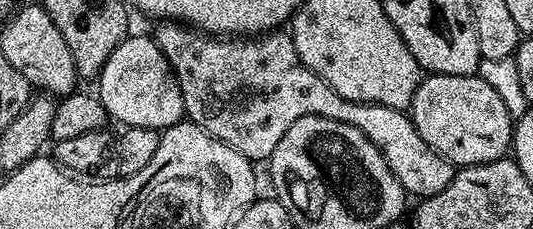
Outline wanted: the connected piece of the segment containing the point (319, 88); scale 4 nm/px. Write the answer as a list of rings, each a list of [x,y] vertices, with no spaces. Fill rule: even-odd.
[[[171,20],[161,21],[157,26],[160,27],[154,31],[154,37],[182,88],[187,121],[201,126],[211,138],[225,142],[230,148],[242,152],[242,156],[246,156],[249,160],[271,159],[274,148],[278,148],[278,140],[282,140],[282,136],[290,132],[290,124],[294,124],[294,120],[302,120],[302,116],[322,116],[338,120],[342,124],[350,124],[358,128],[362,136],[369,138],[382,152],[390,172],[394,172],[398,184],[402,184],[405,195],[416,194],[417,199],[429,198],[442,192],[442,188],[450,184],[454,173],[452,163],[447,162],[438,152],[434,152],[434,148],[430,148],[430,144],[426,144],[422,136],[418,136],[411,117],[405,111],[386,108],[382,104],[351,102],[338,96],[338,92],[334,92],[334,88],[330,88],[330,84],[322,80],[322,76],[318,76],[313,70],[306,68],[306,64],[302,64],[292,43],[291,33],[213,36]]]

